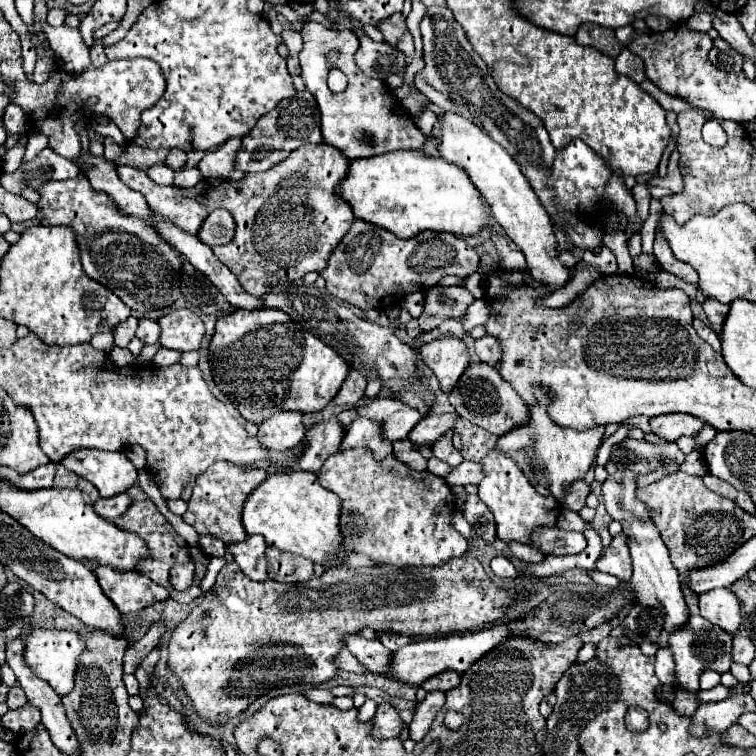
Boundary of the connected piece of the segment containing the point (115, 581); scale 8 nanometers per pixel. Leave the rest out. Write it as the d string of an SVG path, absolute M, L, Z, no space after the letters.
M96 567L96 577L104 595L124 615L168 599L168 591L164 587L152 583L152 579L138 571L112 571L108 567Z

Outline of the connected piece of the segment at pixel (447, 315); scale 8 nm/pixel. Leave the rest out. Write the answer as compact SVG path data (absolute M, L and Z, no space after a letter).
M432 287L420 315L420 329L432 331L446 319L462 319L472 303L472 295L464 287Z

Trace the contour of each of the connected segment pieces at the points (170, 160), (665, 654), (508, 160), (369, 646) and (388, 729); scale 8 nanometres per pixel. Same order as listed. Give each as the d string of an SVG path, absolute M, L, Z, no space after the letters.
M172 149L172 151L168 153L168 157L166 157L166 167L174 169L174 171L182 169L184 163L186 163L186 153L180 151L180 149Z
M670 647L658 649L656 653L656 677L662 683L668 683L668 685L674 683L674 659L672 659Z
M446 111L442 115L440 135L442 139L440 139L438 151L448 163L458 163L468 171L476 189L490 203L492 215L498 221L498 225L526 255L526 263L528 263L526 271L532 277L540 279L542 283L548 283L548 287L552 287L552 293L562 289L570 281L570 275L568 275L568 267L564 267L558 261L556 239L552 239L552 223L538 195L532 191L530 183L520 173L514 159L504 151L504 147L500 147L490 135L482 133L472 121L452 111Z
M348 635L344 647L372 673L388 671L388 663L392 659L392 651L388 651L378 639L364 639L360 635Z
M380 703L372 719L372 737L374 739L400 737L400 731L402 731L402 719L398 711L390 703Z

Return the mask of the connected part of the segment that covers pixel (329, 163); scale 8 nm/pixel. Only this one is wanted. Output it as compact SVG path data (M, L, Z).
M326 143L304 145L304 147L296 149L296 151L292 151L282 163L270 167L264 173L246 173L240 181L234 181L234 183L204 179L202 183L198 183L192 189L156 185L156 183L152 183L152 179L148 179L146 171L130 167L130 165L118 165L116 171L118 171L118 177L130 189L140 191L146 197L148 207L154 213L164 215L166 219L170 219L174 225L178 225L186 233L196 235L200 225L202 225L202 221L214 209L230 211L230 215L236 221L236 235L234 235L232 243L222 245L218 251L214 249L214 253L236 275L236 279L240 281L244 291L254 295L254 297L262 297L262 295L270 293L268 275L274 275L278 281L298 283L306 273L322 271L326 267L326 263L328 263L330 253L336 249L336 245L348 233L348 229L350 229L350 225L354 221L354 213L352 213L350 205L344 203L338 197L338 193L336 193L340 181L346 177L348 159L340 151L336 151L336 147L326 145Z

